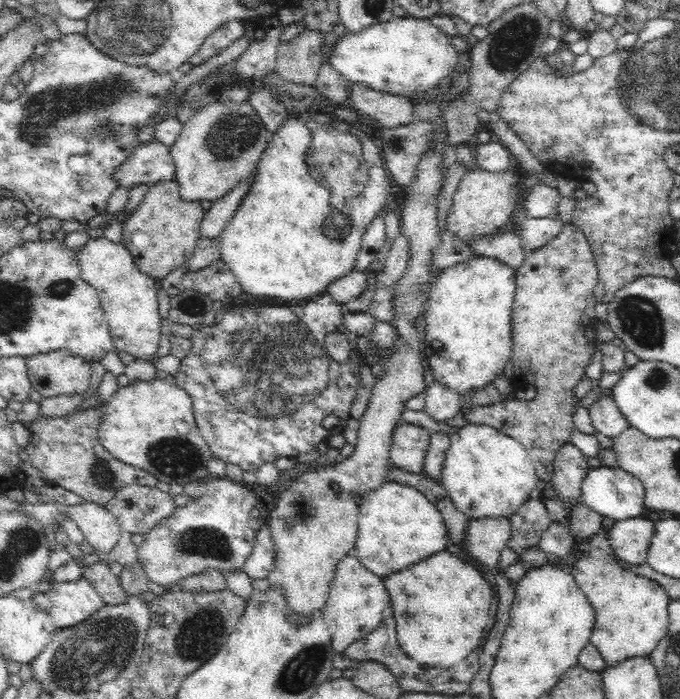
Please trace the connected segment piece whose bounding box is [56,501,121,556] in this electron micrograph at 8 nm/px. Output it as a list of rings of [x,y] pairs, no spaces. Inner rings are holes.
[[[80,502],[74,506],[56,506],[60,514],[67,513],[84,533],[88,544],[102,550],[106,556],[118,542],[121,531],[112,512],[95,502]]]

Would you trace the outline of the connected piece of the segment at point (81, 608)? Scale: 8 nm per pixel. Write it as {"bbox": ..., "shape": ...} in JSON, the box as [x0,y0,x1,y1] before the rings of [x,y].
{"bbox":[45,576,104,629],"shape":[[[84,576],[75,581],[51,581],[51,588],[45,594],[51,600],[46,611],[52,616],[56,629],[74,627],[104,605]]]}

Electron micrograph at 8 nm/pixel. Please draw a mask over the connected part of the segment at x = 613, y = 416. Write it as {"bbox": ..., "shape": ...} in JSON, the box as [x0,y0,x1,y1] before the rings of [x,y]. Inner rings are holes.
{"bbox":[587,396,629,439],"shape":[[[601,396],[587,409],[592,427],[598,434],[604,434],[613,439],[629,427],[628,422],[620,415],[610,396]]]}

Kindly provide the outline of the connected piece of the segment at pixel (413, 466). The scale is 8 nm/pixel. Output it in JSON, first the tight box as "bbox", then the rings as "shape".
{"bbox":[391,421,431,474],"shape":[[[405,421],[399,423],[392,434],[391,462],[402,471],[412,474],[422,473],[424,455],[431,434],[422,426]]]}

